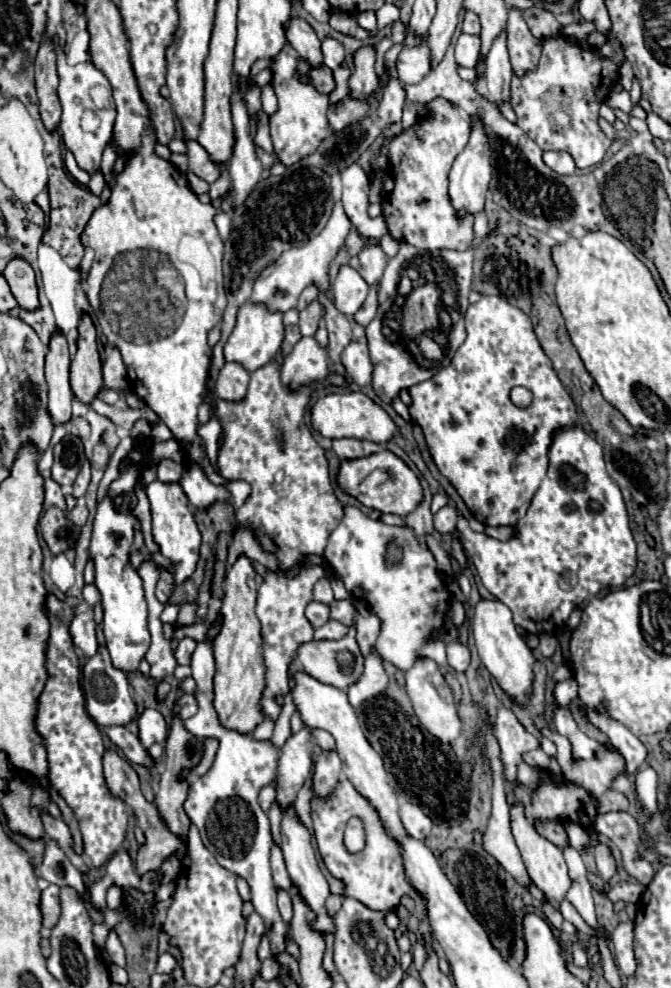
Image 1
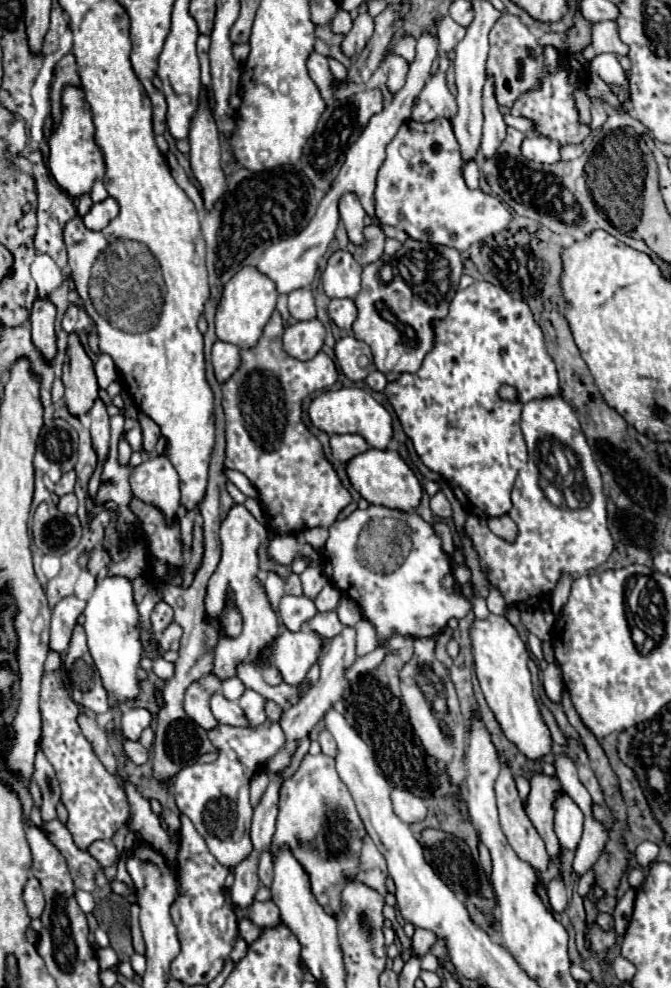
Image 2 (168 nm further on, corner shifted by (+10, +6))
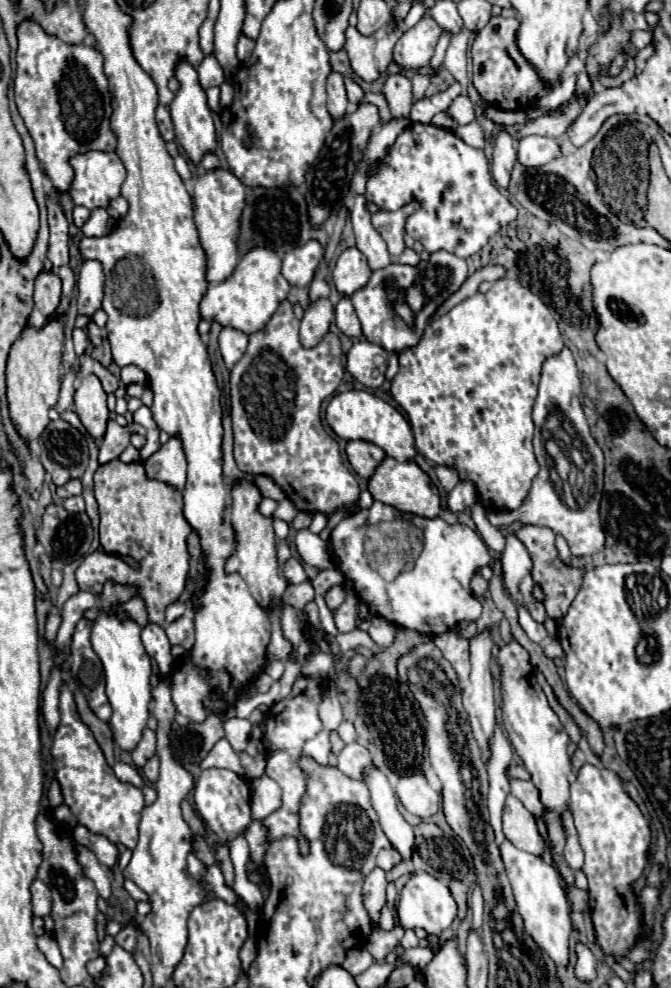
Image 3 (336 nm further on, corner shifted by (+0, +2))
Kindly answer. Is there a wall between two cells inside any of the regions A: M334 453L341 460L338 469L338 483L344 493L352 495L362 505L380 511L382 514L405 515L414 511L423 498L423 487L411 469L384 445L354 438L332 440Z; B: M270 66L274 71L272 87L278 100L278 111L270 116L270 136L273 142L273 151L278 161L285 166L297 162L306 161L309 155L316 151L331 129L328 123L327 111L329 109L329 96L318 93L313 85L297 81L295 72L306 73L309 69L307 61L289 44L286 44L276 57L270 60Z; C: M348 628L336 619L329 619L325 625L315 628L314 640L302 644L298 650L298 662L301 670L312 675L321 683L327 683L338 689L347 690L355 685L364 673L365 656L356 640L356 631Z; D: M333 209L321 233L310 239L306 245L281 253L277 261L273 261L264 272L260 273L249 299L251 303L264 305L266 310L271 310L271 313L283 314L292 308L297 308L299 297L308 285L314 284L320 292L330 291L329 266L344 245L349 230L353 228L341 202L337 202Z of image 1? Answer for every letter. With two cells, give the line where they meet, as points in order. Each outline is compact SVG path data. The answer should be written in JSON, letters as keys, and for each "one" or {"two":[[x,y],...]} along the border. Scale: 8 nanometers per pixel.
{"A":{"two":[[383,447],[366,456],[348,458],[341,461]]},"B":"one","C":{"two":[[347,632],[338,639],[314,640]]},"D":"one"}

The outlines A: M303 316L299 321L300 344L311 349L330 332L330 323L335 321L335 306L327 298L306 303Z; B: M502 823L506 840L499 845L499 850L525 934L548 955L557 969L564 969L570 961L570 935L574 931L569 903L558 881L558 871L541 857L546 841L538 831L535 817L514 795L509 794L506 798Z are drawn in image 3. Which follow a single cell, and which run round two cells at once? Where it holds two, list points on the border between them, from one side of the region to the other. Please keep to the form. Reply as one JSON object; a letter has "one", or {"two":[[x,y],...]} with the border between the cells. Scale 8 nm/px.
{"A":"one","B":{"two":[[506,840],[509,840],[522,850],[540,857]]}}

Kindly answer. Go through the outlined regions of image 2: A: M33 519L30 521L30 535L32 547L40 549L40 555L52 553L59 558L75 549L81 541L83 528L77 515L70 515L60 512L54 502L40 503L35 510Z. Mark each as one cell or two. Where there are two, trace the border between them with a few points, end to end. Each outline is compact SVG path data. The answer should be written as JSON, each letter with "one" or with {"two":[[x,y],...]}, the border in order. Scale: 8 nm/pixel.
{"A":"one"}

